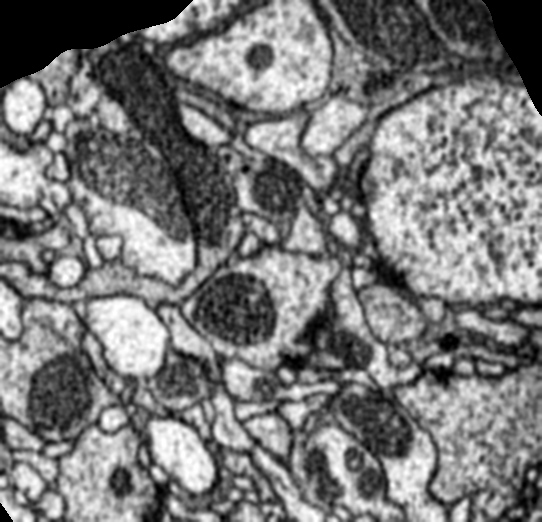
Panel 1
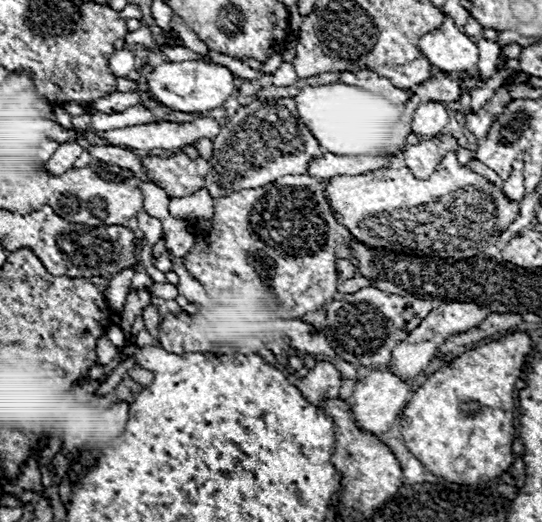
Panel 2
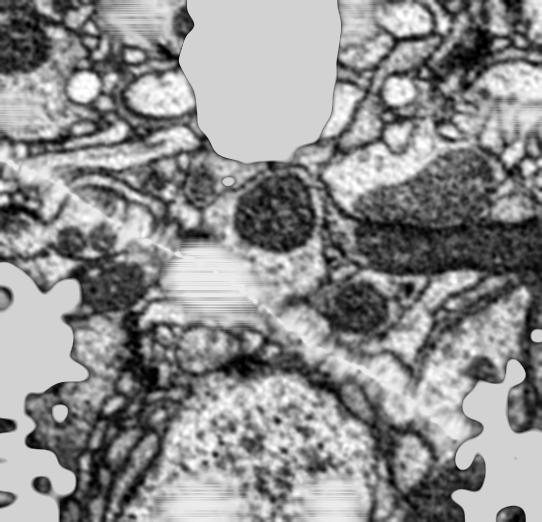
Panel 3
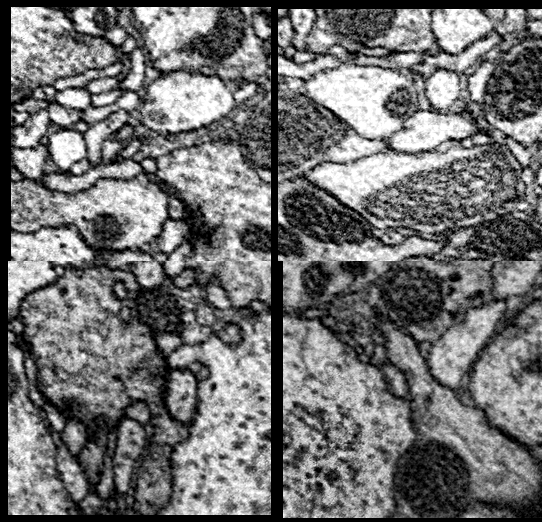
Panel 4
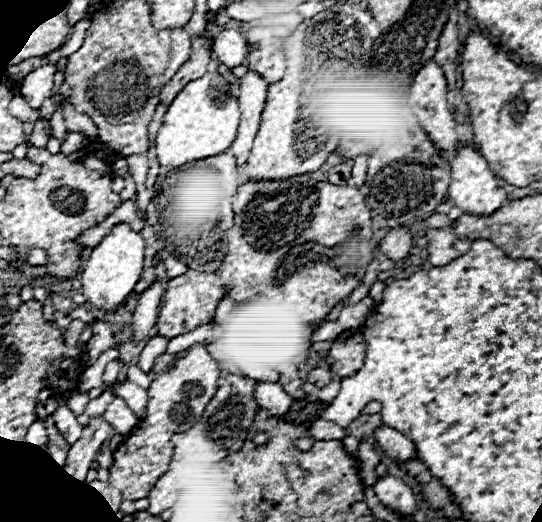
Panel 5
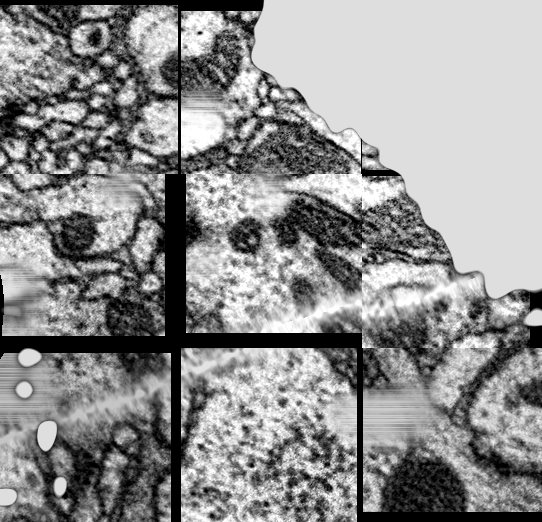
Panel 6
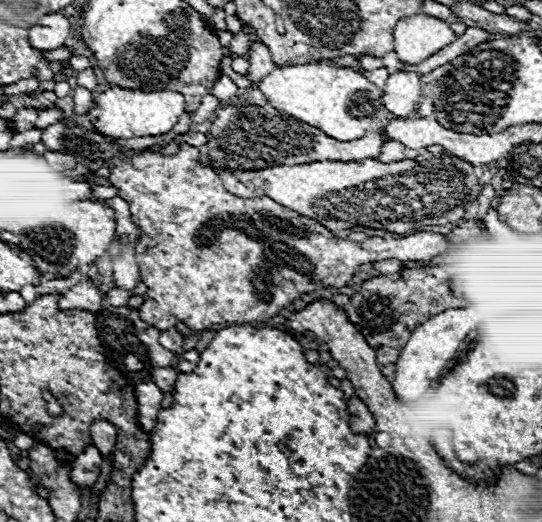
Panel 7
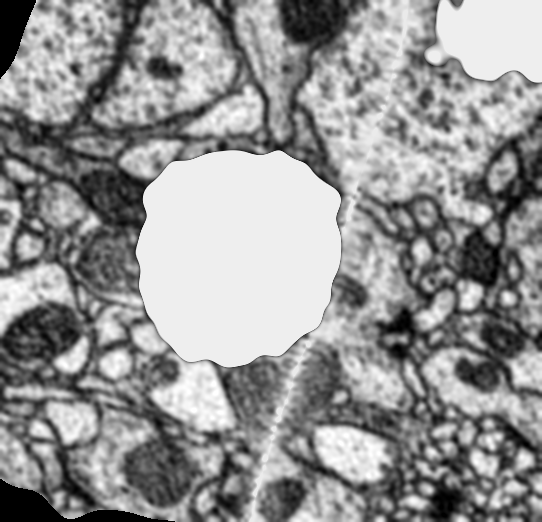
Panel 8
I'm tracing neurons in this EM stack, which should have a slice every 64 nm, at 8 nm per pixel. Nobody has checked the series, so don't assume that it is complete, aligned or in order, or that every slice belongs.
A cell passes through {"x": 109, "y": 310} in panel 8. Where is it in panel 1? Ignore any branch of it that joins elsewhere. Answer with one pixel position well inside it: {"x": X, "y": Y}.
{"x": 109, "y": 247}

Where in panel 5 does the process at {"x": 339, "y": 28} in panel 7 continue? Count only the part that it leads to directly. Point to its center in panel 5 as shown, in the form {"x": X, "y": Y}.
{"x": 115, "y": 76}

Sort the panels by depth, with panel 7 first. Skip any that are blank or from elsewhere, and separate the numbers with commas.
7, 6, 4, 8, 5, 2, 3, 1

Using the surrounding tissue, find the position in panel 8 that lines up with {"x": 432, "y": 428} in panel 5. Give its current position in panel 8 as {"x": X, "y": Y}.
{"x": 489, "y": 127}

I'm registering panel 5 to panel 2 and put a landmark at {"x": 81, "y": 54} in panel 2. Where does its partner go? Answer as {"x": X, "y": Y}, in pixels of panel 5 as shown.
{"x": 46, "y": 349}

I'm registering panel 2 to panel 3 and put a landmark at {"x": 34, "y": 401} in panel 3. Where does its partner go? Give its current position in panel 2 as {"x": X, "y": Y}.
{"x": 9, "y": 357}

